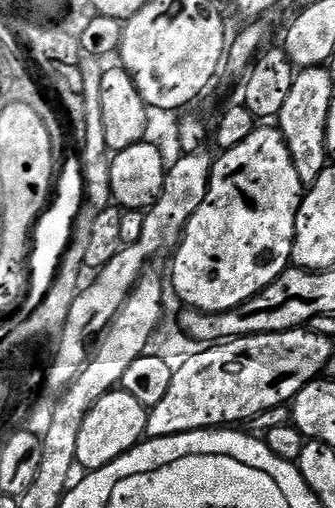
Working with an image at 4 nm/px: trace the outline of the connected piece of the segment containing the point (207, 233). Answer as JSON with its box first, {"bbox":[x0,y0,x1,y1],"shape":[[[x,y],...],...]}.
{"bbox":[172,125,304,314],"shape":[[[259,125],[252,132],[252,136],[248,136],[248,140],[244,140],[244,144],[236,144],[236,148],[221,151],[214,158],[214,166],[210,169],[208,196],[204,198],[204,204],[200,204],[200,208],[196,210],[192,220],[186,225],[182,240],[172,256],[174,257],[174,290],[178,293],[179,300],[183,302],[181,305],[192,310],[200,310],[204,314],[219,314],[225,310],[236,310],[240,304],[244,304],[249,298],[272,285],[291,265],[294,256],[296,216],[302,203],[303,193],[304,185],[299,172],[297,172],[293,156],[290,154],[289,144],[281,131],[273,125],[271,127]]]}

